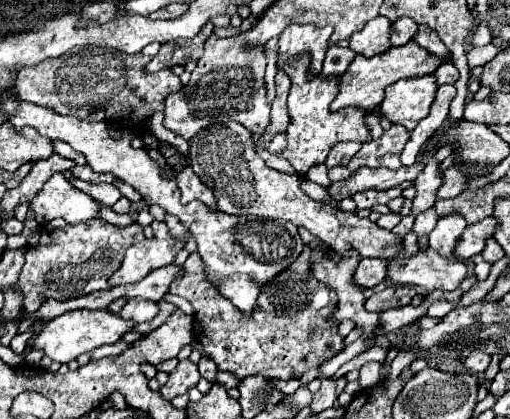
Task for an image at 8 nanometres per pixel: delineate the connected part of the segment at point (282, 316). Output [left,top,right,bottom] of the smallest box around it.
[169,246,345,380]

